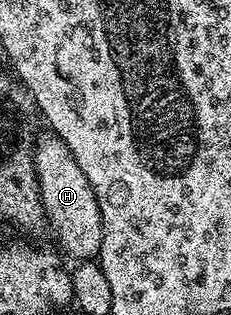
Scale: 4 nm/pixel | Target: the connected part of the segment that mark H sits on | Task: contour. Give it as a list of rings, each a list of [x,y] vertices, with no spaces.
[[[53,135],[45,136],[39,136],[34,142],[34,166],[38,176],[40,199],[49,228],[54,228],[54,237],[59,245],[57,248],[67,258],[97,258],[102,242],[102,216],[96,191],[92,191],[88,175],[80,171],[80,163],[76,163],[72,151],[68,151],[66,144]]]

